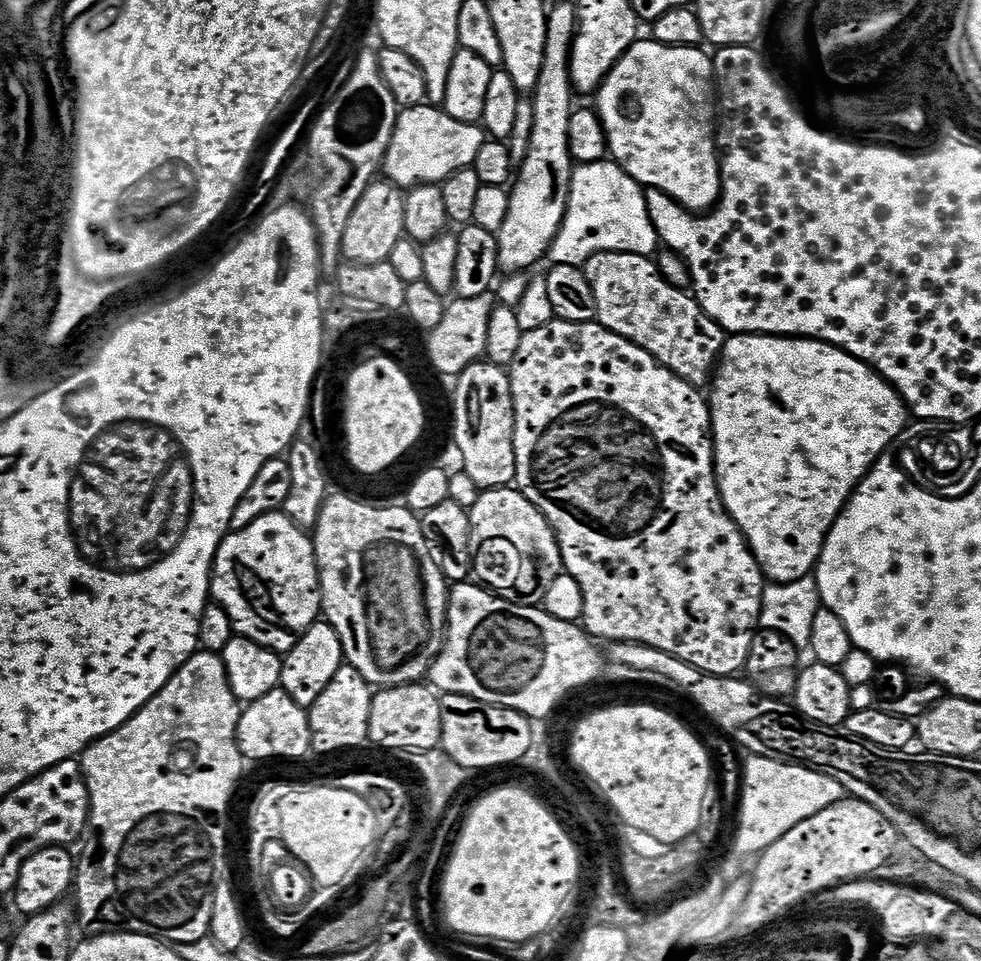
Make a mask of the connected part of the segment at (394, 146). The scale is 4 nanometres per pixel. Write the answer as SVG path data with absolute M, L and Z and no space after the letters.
M425 102L405 108L399 113L397 124L390 128L390 148L384 156L383 175L388 175L385 177L391 183L404 190L418 184L440 184L455 172L471 168L485 139L486 133L480 124L458 122L458 118L450 118L443 107Z

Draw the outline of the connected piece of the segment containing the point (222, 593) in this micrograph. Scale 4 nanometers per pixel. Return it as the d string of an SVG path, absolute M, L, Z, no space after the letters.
M283 511L271 512L237 532L229 531L220 543L216 560L212 564L210 596L215 603L230 614L232 631L245 636L258 646L266 646L271 652L287 654L294 650L300 636L310 625L321 619L320 571L316 565L316 546L313 537L294 523Z

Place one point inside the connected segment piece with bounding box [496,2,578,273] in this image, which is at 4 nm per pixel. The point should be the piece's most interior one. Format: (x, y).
(538, 195)

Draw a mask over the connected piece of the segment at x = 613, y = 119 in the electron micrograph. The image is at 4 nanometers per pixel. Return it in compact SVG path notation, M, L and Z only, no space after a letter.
M637 39L635 44L628 47L628 52L612 67L612 72L604 79L598 91L595 93L595 111L600 113L600 121L604 124L606 138L608 139L608 150L611 159L630 178L634 178L645 189L653 188L662 190L672 200L688 209L690 212L703 214L716 206L720 199L720 154L716 150L716 130L718 127L718 97L714 91L714 77L712 75L712 56L703 52L704 48L697 47L676 47L674 45L662 44L656 39Z

